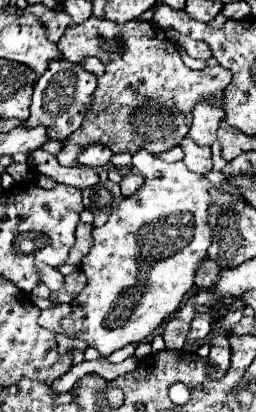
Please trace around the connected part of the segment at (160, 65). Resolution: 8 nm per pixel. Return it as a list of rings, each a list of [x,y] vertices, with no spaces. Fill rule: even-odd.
[[[88,18],[84,24],[80,26],[70,26],[64,36],[58,40],[58,50],[62,52],[62,56],[68,62],[82,62],[88,56],[96,56],[104,66],[106,72],[98,78],[96,90],[92,94],[92,104],[84,116],[84,122],[78,130],[74,130],[66,140],[62,150],[56,154],[58,162],[62,166],[76,166],[76,156],[82,148],[86,148],[92,142],[100,142],[104,146],[108,146],[112,152],[130,152],[134,154],[136,150],[148,150],[150,154],[160,154],[166,152],[174,146],[178,146],[182,142],[182,138],[188,134],[188,128],[192,124],[192,108],[199,102],[204,102],[210,96],[215,96],[215,105],[218,103],[224,106],[224,90],[230,84],[230,70],[222,68],[222,66],[214,66],[214,68],[206,68],[206,70],[190,70],[182,58],[178,48],[174,46],[174,42],[164,34],[166,30],[160,28],[156,22],[126,22],[126,24],[112,24],[110,20],[100,20],[100,18]],[[114,34],[122,36],[122,46],[124,46],[124,54],[108,54],[100,48],[100,42],[112,40]]]

